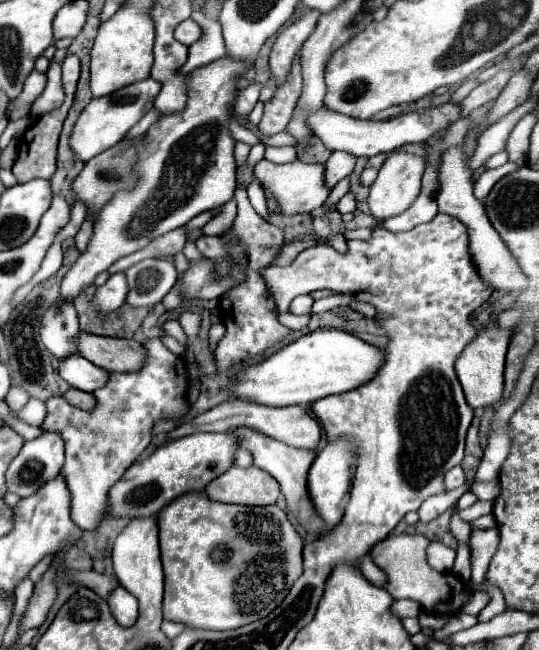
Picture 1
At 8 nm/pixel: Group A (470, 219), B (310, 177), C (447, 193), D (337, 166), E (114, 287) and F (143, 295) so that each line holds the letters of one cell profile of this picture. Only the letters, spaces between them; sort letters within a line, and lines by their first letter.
A C
B
D
E
F

